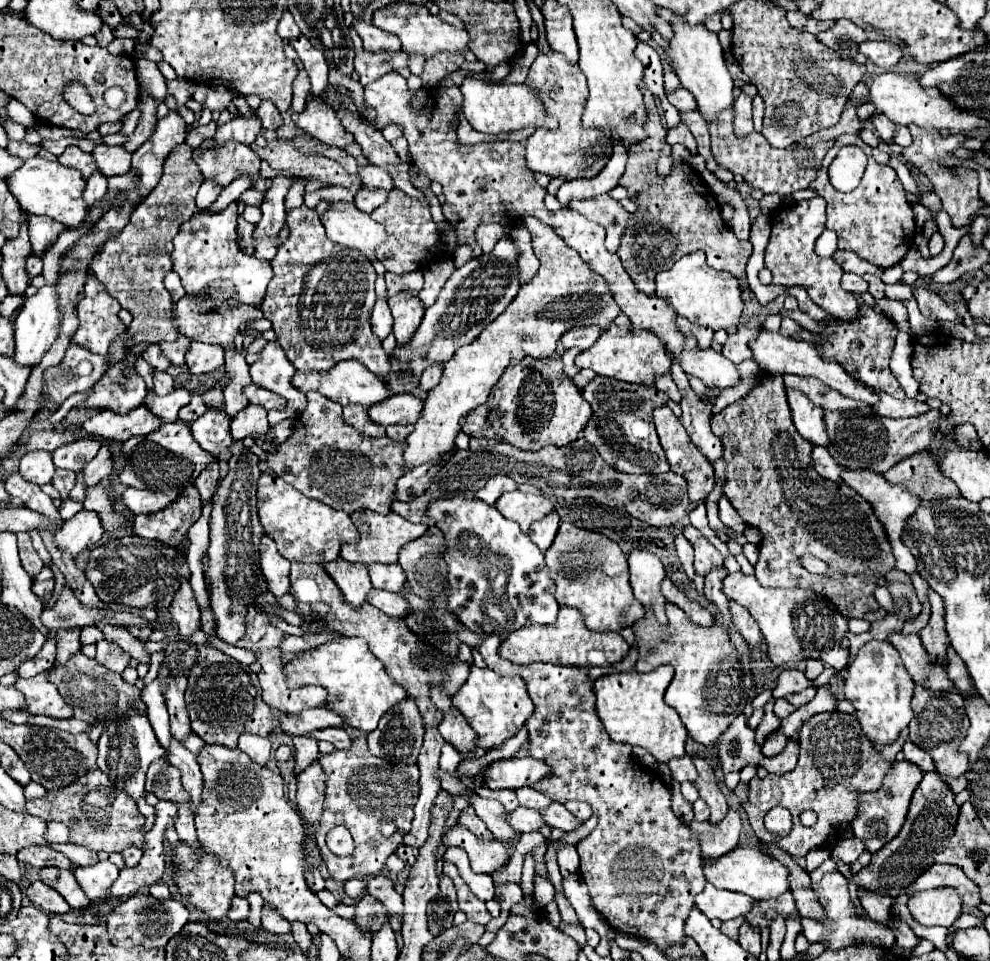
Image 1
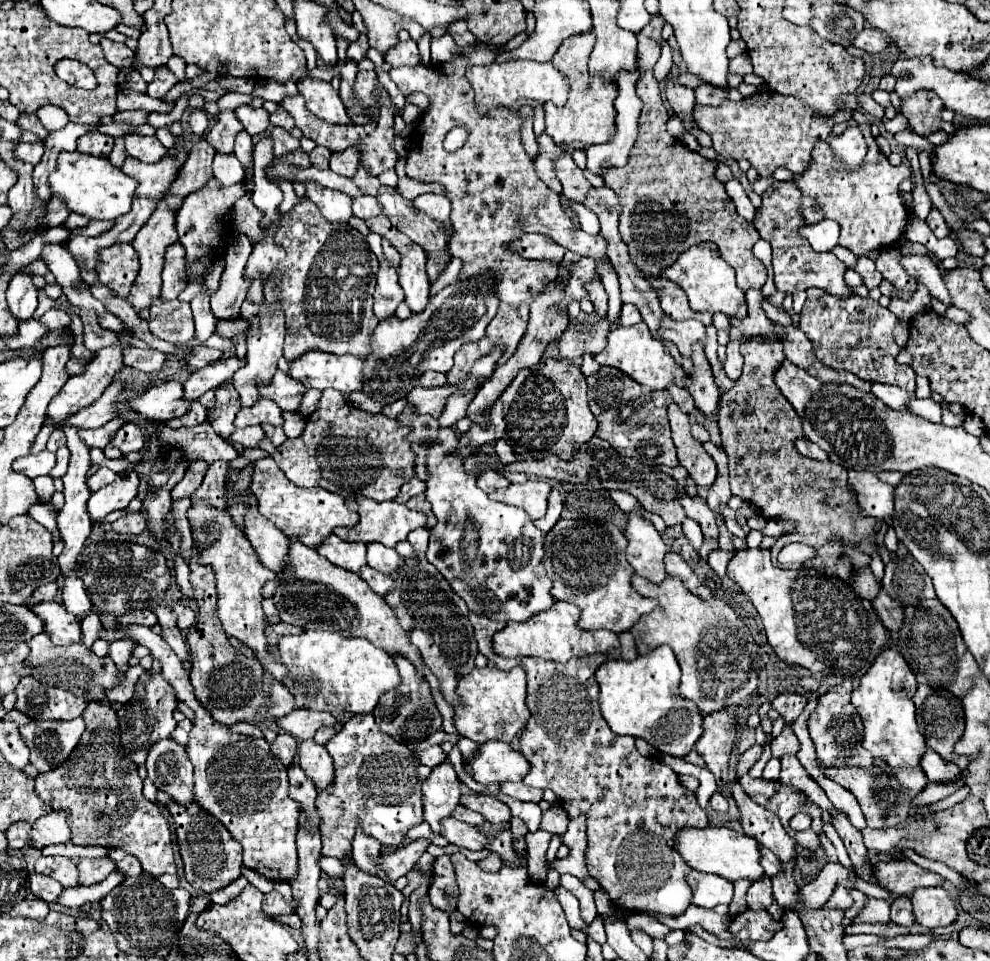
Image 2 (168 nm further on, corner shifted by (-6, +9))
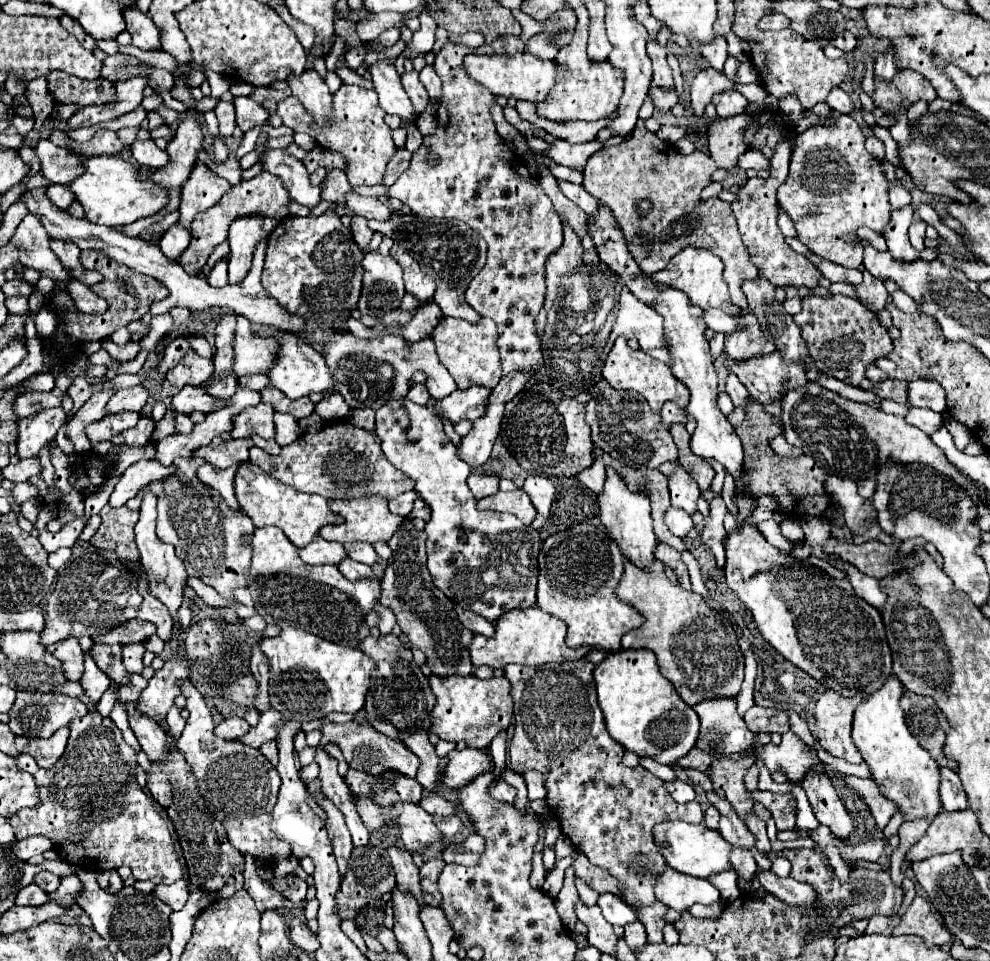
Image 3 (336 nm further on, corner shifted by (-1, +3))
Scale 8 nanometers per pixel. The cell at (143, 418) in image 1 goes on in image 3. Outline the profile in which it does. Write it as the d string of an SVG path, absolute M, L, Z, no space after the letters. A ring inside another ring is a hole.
M185 386L171 400L173 410L183 412L183 414L191 414L193 410L199 410L199 412L207 414L207 412L213 412L213 410L221 408L221 404L223 404L223 400L207 394L207 390L203 386Z

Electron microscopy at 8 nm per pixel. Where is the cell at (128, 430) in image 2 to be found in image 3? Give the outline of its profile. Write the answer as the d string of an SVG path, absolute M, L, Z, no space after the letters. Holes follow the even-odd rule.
M141 414L135 428L129 428L123 432L127 446L145 446L151 440L151 434L155 430L155 422L149 414Z

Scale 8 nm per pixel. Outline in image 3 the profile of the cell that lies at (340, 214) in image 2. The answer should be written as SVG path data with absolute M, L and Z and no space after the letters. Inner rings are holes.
M279 150L279 178L295 202L309 208L319 204L321 198L319 186L317 188L311 186L309 172L305 170L303 162L289 156L285 150Z

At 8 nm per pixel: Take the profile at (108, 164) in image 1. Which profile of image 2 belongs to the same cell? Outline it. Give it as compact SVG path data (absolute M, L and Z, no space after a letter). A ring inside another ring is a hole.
M124 134L122 136L126 152L130 158L136 158L140 162L158 162L166 148L160 144L156 136L138 136L138 134Z

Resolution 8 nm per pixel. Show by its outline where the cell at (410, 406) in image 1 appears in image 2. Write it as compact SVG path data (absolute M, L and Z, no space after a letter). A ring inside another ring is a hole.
M450 384L438 388L422 388L416 386L406 394L406 404L412 406L418 414L430 414L438 418L442 406L446 402L446 394L450 394Z

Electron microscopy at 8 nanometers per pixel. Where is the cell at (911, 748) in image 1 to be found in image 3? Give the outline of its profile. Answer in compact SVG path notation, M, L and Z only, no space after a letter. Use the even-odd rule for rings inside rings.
M889 676L885 686L875 696L869 696L855 712L853 740L855 740L857 748L859 748L865 764L871 770L871 778L879 786L879 792L885 798L889 798L889 800L893 800L897 804L897 808L899 808L905 822L919 820L919 818L935 818L937 814L943 812L943 808L947 812L967 810L967 796L963 792L963 786L961 786L961 780L959 780L957 772L953 772L949 768L941 768L941 786L939 786L939 766L937 766L937 762L929 756L927 750L923 750L919 746L919 742L913 738L913 734L909 732L909 728L905 724L905 714L903 714L903 710L899 706L901 694L903 694L903 686L899 684L899 680L895 676Z

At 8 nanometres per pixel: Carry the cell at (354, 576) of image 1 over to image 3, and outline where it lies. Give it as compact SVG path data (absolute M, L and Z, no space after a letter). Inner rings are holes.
M315 536L311 544L307 544L305 548L299 548L297 552L299 552L301 560L307 564L333 564L333 566L337 566L343 558L347 558L343 544L323 540L321 536Z

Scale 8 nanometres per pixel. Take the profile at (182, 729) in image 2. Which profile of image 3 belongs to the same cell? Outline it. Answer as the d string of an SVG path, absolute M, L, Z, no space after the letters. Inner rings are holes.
M171 706L169 712L167 712L167 724L171 728L171 734L173 738L179 738L181 732L183 732L183 726L185 726L185 720L181 718L181 710L177 706Z

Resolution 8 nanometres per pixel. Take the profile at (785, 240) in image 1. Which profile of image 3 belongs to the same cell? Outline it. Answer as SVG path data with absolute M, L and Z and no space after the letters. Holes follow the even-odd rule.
M779 140L775 144L775 152L771 156L771 176L769 178L749 178L745 186L739 188L737 198L731 202L731 210L739 222L739 232L741 240L747 248L747 254L751 262L757 266L759 276L767 278L775 286L807 286L815 288L821 272L819 268L813 268L813 264L803 256L797 254L791 246L785 244L783 234L777 226L777 188L785 182L789 175L789 165L791 159L791 146L789 140Z

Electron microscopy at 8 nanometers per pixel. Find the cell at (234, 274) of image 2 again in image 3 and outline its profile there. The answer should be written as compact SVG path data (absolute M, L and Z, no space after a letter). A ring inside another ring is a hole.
M241 216L229 228L231 260L229 260L229 282L239 282L247 276L253 260L253 252L259 240L267 238L263 228L263 216Z

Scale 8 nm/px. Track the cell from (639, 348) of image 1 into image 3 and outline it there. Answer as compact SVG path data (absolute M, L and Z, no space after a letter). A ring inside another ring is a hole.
M617 338L609 358L605 360L603 378L617 390L635 390L635 392L639 392L649 402L653 412L661 412L663 404L669 402L669 400L679 404L681 408L685 408L687 400L689 400L689 390L679 380L675 380L675 376L671 374L671 368L665 362L651 358L643 350L629 348L625 338Z

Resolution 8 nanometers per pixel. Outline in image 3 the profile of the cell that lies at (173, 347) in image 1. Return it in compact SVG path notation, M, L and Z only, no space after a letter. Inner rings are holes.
M219 262L215 268L213 268L213 272L211 272L211 276L209 276L209 280L207 280L211 286L225 286L227 284L227 262Z

